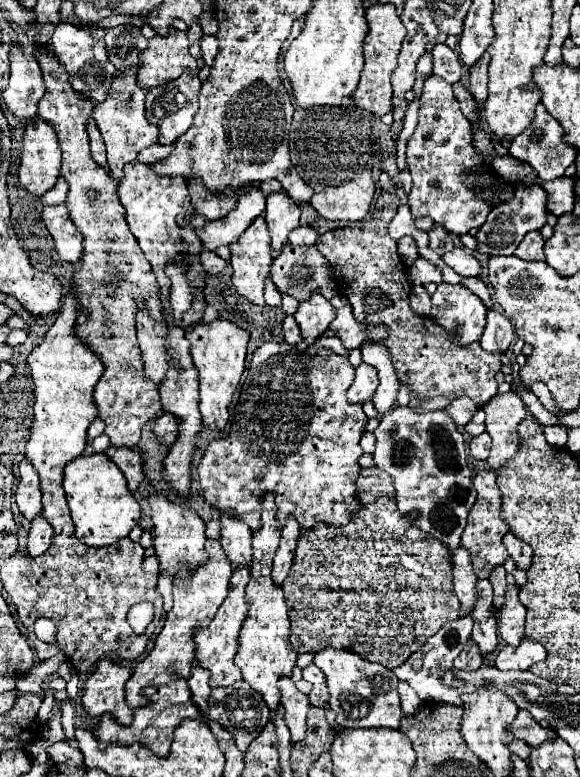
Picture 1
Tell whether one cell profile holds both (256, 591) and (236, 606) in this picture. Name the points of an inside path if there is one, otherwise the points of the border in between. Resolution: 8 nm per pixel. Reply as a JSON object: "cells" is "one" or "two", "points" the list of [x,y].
{"cells":"two","points":[[243,678],[241,669],[235,664],[234,659],[239,647],[238,637],[249,609],[249,601],[247,600],[245,590],[251,579],[251,566]]}

